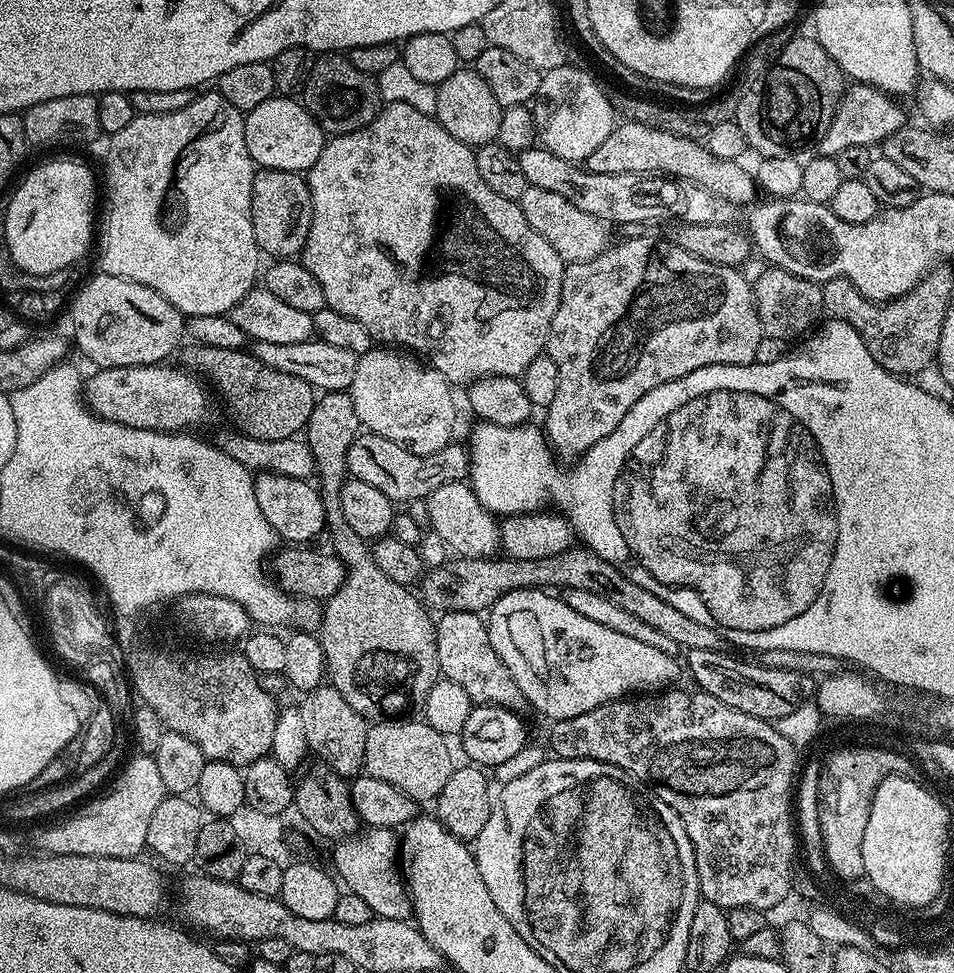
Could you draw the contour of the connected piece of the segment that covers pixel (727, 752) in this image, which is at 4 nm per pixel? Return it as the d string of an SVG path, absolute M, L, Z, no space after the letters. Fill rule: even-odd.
M664 690L659 694L640 694L635 698L612 700L609 704L594 706L594 710L586 710L586 714L578 714L578 718L555 721L548 732L548 740L552 743L551 755L561 760L597 760L620 768L647 784L655 796L662 798L666 806L676 811L692 843L700 894L703 899L714 902L725 910L738 906L750 906L761 910L776 908L787 898L792 886L794 888L792 864L794 864L795 857L791 849L793 840L797 838L794 831L794 785L798 780L798 766L796 770L798 752L792 748L790 742L786 742L786 738L782 738L782 734L778 734L778 730L769 721L759 720L750 714L742 714L742 710L734 710L726 706L726 702L718 702L718 698L699 690L676 691Z

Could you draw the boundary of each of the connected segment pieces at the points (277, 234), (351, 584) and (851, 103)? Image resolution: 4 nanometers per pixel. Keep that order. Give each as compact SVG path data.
M259 169L252 187L254 238L261 253L272 258L296 258L303 253L312 225L312 199L308 181L299 172Z
M336 512L336 520L332 520L330 540L332 540L331 551L344 561L344 567L348 569L348 576L342 582L338 594L331 596L323 605L324 621L321 622L320 629L318 629L318 635L326 654L327 675L330 677L331 687L336 688L338 694L342 694L342 698L346 698L346 702L350 702L351 708L358 710L358 714L362 714L365 720L369 722L403 717L405 714L411 713L408 712L411 708L419 709L423 705L426 694L430 694L430 686L434 686L434 682L441 679L442 673L438 662L438 646L436 645L436 620L434 616L427 612L429 609L426 607L425 601L417 593L417 597L412 593L411 587L394 582L394 578L390 578L382 572L376 565L373 553L370 551L369 541L363 540L358 534L354 534L350 522L340 520L340 512Z
M853 83L845 87L844 97L840 99L838 110L830 122L830 130L826 130L826 134L818 142L819 155L840 158L843 157L843 152L848 152L851 148L883 145L890 134L906 127L904 112L896 104L899 103L888 93L869 84Z

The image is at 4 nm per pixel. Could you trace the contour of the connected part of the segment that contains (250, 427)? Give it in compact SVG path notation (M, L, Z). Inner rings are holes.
M204 345L192 348L187 360L206 371L207 381L214 382L222 390L222 396L230 404L244 434L263 440L277 440L299 437L305 431L318 399L317 389L302 382L302 378L294 378L294 374L282 374L282 370L266 366L266 362L243 349L221 350Z

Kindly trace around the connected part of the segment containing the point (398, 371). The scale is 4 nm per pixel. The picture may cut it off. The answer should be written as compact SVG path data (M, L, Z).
M374 346L366 354L357 357L354 382L348 389L360 423L369 433L403 444L420 456L431 456L451 443L456 422L452 392L453 387L438 369L411 353L386 346Z

